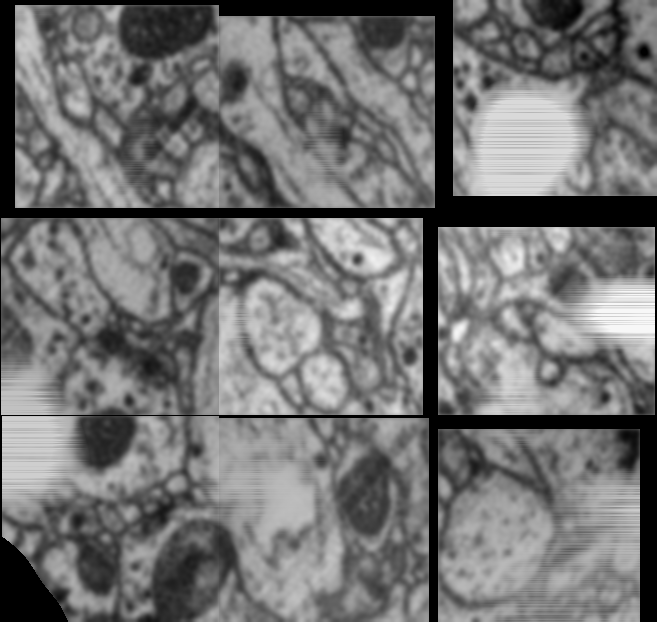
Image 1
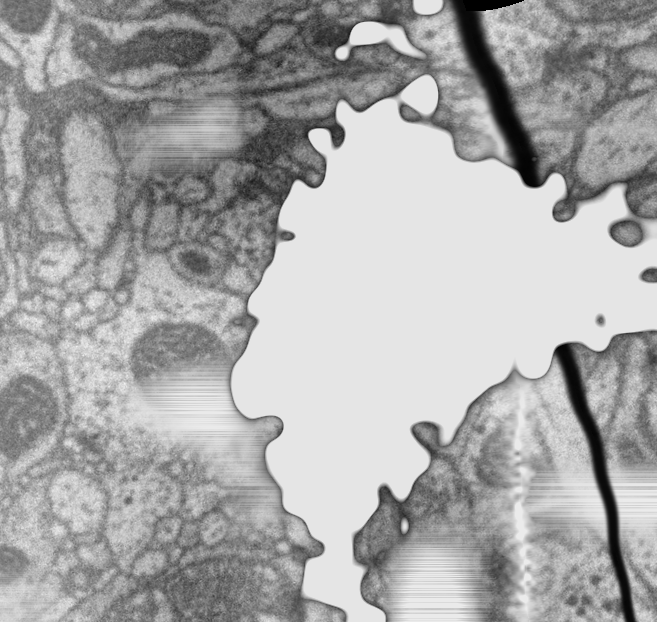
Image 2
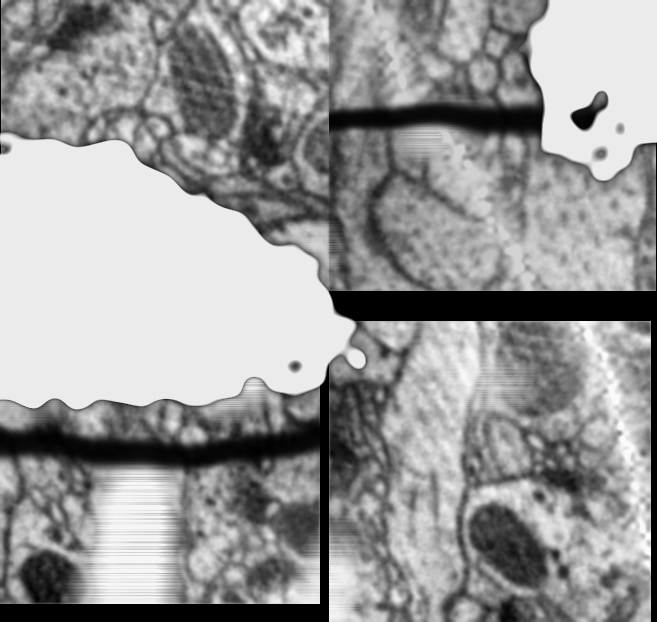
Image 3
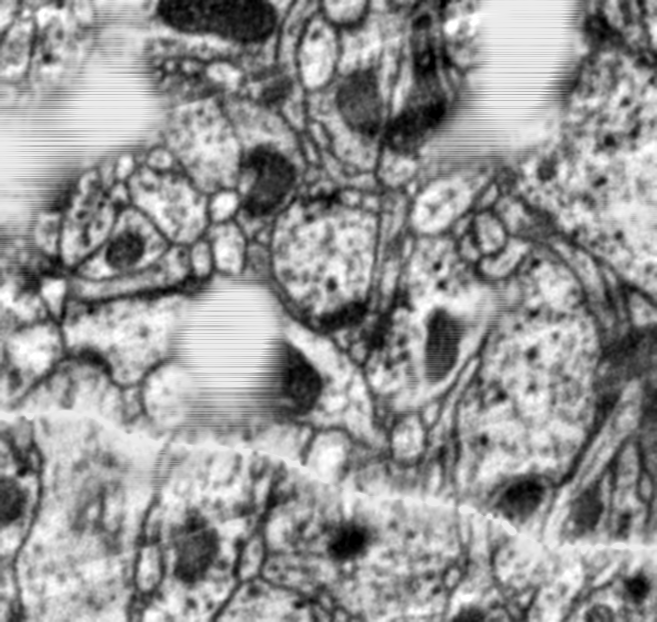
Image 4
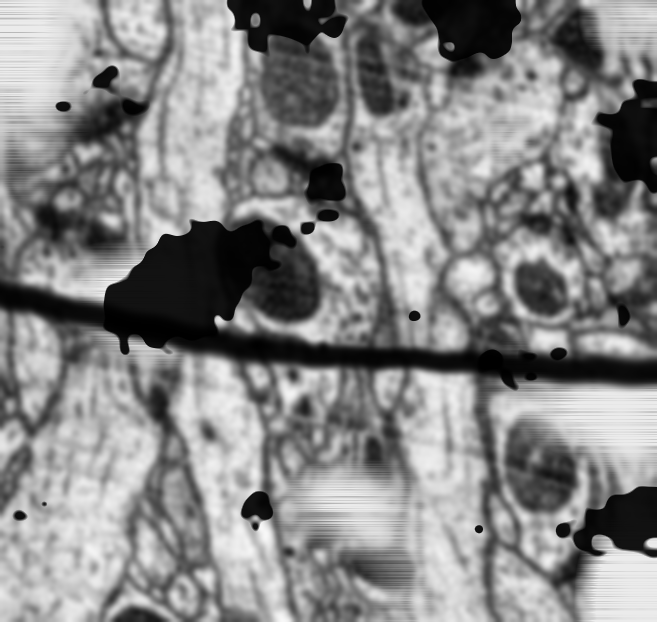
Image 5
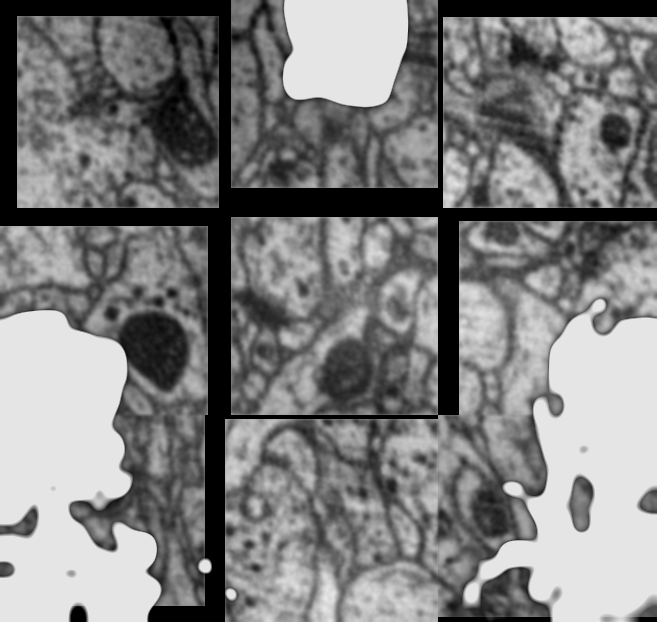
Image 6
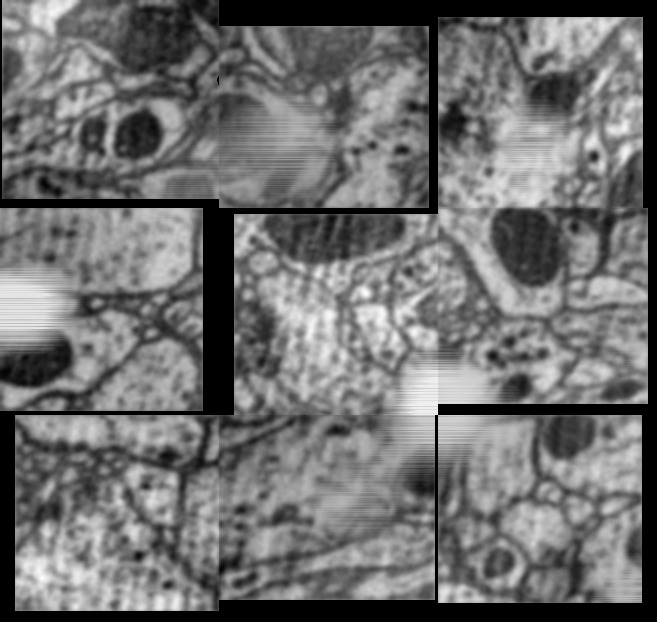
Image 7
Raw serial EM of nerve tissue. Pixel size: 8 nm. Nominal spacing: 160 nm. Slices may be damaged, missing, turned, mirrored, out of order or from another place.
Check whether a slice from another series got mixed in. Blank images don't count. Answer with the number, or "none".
2

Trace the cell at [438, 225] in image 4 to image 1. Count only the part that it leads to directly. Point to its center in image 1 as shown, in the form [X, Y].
[471, 6]

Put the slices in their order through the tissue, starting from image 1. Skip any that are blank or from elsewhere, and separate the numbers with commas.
1, 6, 4, 7, 3, 5

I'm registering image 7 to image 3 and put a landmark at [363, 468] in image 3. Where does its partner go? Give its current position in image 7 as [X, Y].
[94, 487]

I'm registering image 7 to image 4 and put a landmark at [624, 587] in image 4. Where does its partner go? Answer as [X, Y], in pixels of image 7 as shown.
[62, 162]

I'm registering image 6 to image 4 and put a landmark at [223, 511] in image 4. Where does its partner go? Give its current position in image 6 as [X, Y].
[435, 489]

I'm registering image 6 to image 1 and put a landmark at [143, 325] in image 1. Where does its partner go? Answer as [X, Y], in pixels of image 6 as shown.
[571, 237]

